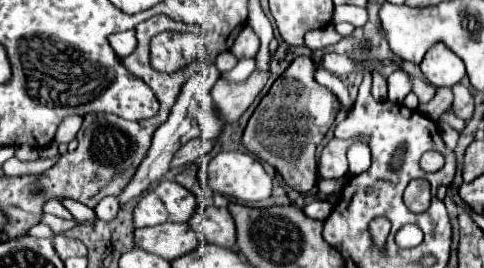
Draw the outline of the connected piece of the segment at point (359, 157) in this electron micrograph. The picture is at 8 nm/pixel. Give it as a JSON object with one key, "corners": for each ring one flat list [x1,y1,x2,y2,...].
{"corners":[[352,144,348,148,348,162,350,162,350,176,364,172,370,166,370,150,360,150,360,144]]}

